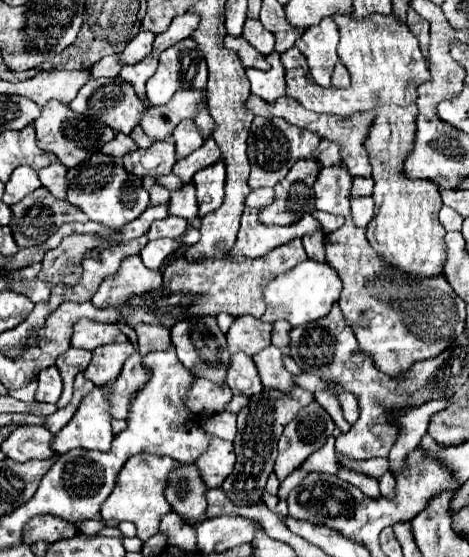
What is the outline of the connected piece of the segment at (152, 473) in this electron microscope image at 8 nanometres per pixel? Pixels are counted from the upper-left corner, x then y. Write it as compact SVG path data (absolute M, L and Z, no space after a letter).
M136 455L130 457L124 463L124 469L118 473L114 491L110 497L104 501L100 507L102 519L118 519L118 521L132 521L138 529L138 537L146 541L146 537L152 537L152 533L158 533L160 517L166 515L172 507L168 505L164 497L164 485L166 485L166 475L170 469L174 469L178 463L170 457L160 457L160 455Z

